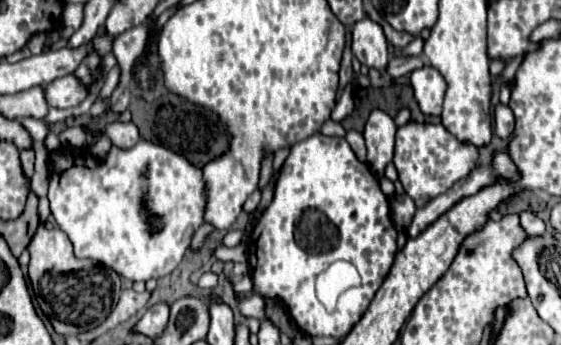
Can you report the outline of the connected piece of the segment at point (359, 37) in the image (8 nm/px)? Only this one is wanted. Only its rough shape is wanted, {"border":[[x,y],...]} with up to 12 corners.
{"border":[[369,17],[353,25],[353,55],[361,65],[385,69],[387,39]]}

